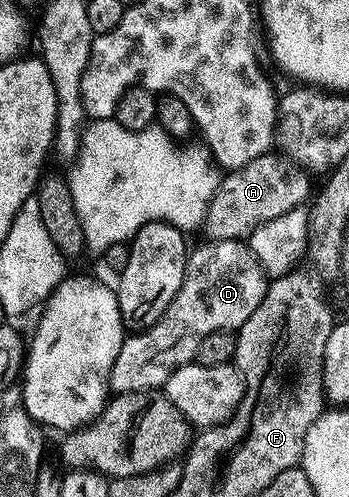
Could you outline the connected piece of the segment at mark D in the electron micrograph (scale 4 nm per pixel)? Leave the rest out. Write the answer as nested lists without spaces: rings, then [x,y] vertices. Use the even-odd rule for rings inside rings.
[[[216,240],[203,268],[203,256],[199,252],[192,251],[187,258],[187,271],[183,274],[181,290],[169,302],[165,314],[152,328],[144,328],[128,335],[124,339],[121,350],[115,359],[110,376],[110,391],[118,394],[120,392],[145,392],[148,390],[159,390],[167,383],[167,379],[175,373],[176,368],[188,363],[194,357],[197,346],[205,334],[214,332],[230,332],[238,330],[243,324],[251,320],[253,310],[261,306],[261,302],[267,293],[269,283],[268,273],[260,264],[258,257],[251,252],[243,240]]]

